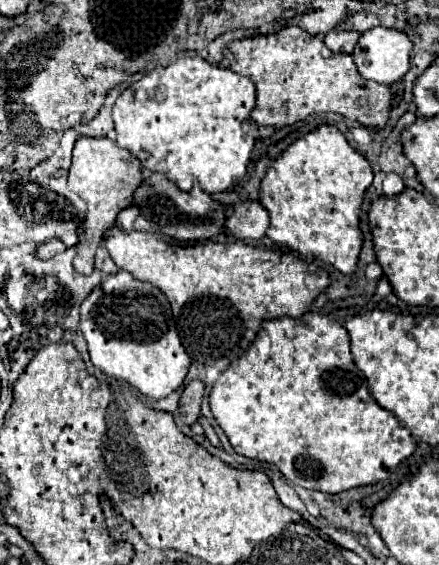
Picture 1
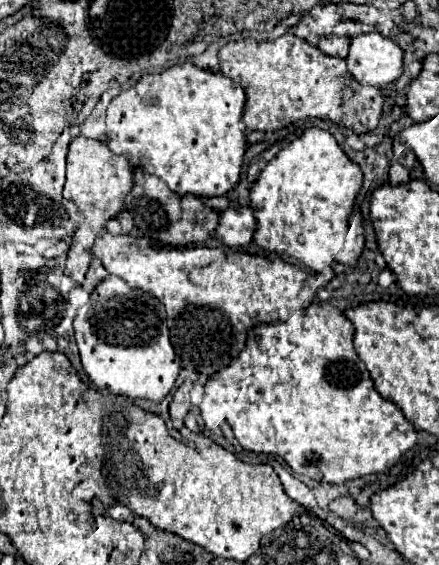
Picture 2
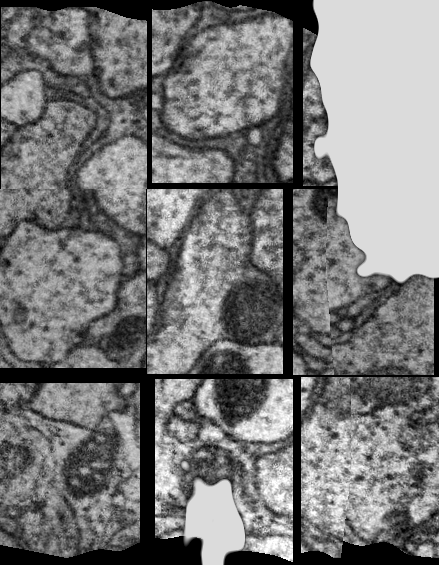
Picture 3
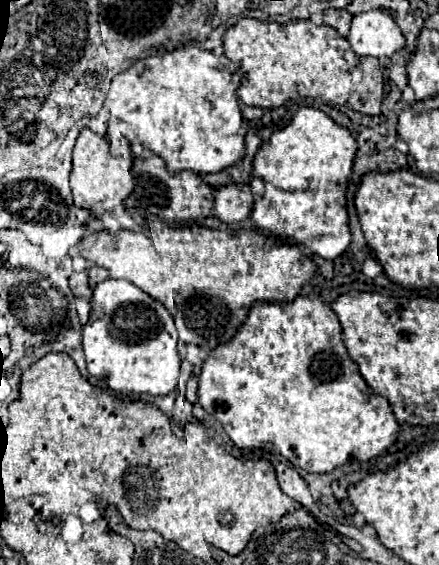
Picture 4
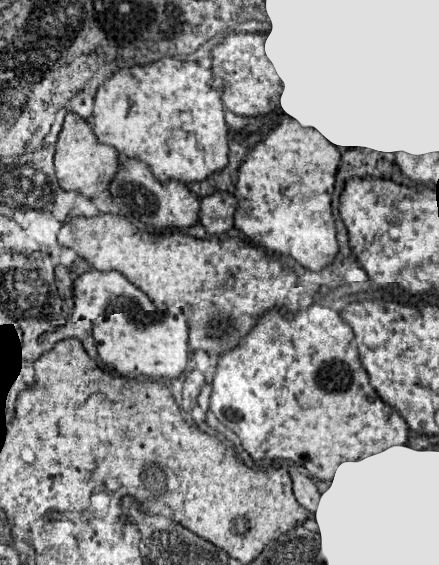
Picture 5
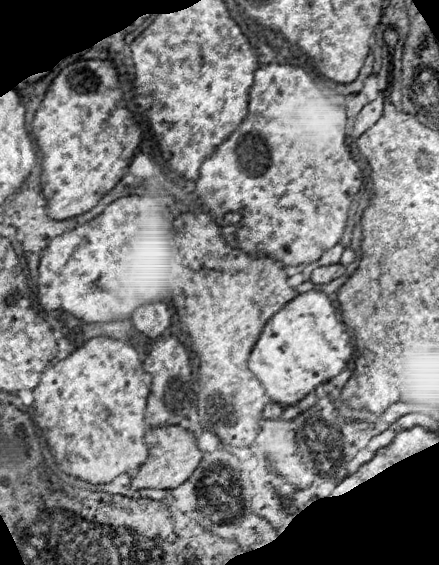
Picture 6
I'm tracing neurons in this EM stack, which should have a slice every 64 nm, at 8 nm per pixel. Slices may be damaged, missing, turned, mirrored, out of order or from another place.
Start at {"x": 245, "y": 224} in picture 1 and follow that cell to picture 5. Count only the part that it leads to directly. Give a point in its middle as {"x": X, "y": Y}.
{"x": 217, "y": 212}

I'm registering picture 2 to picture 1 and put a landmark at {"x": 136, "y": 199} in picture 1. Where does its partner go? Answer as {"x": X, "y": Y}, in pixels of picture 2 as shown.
{"x": 130, "y": 206}

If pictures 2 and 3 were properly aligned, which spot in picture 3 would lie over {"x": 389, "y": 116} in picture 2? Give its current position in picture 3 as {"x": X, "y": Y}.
{"x": 84, "y": 94}

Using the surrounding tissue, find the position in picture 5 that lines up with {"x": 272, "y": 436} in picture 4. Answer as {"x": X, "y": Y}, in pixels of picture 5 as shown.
{"x": 285, "y": 446}

